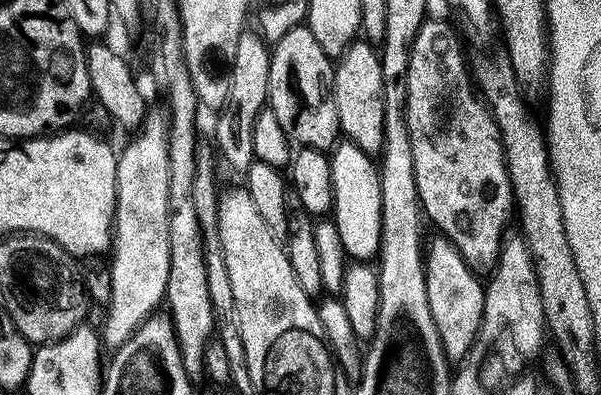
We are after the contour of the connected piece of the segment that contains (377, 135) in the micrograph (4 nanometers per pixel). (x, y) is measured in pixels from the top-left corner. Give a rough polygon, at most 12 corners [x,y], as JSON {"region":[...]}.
{"region":[[356,41],[333,77],[339,130],[365,154],[382,152],[380,52]]}

